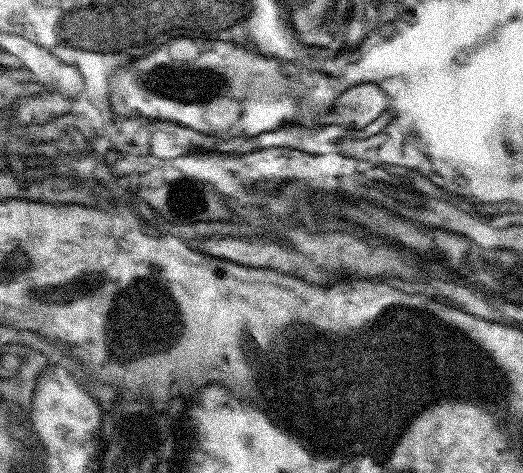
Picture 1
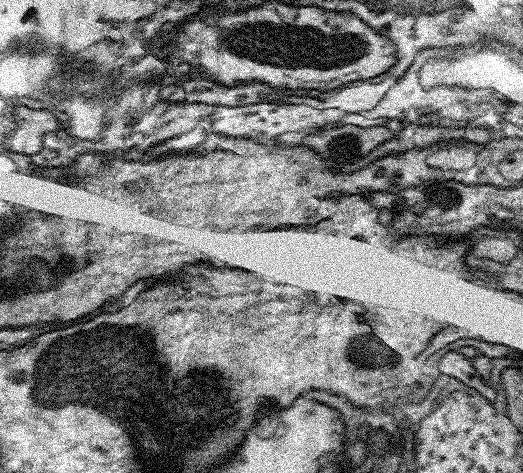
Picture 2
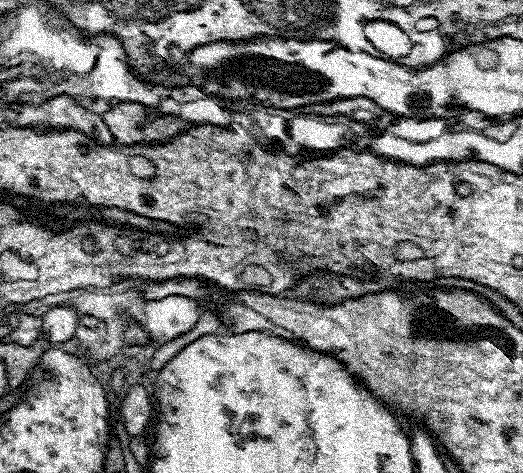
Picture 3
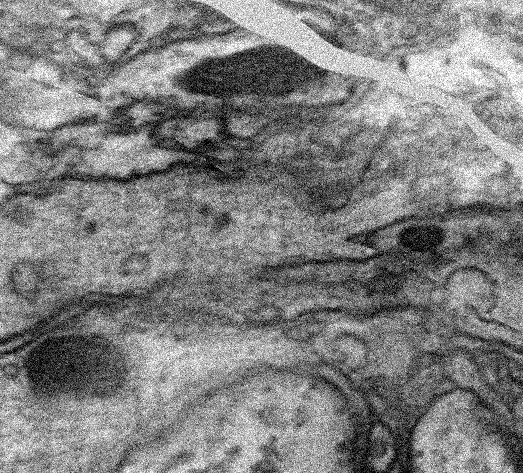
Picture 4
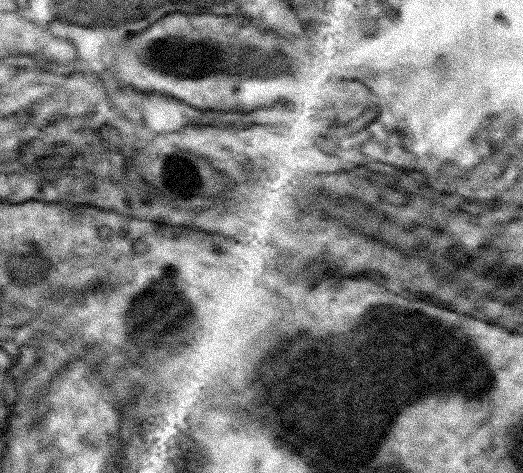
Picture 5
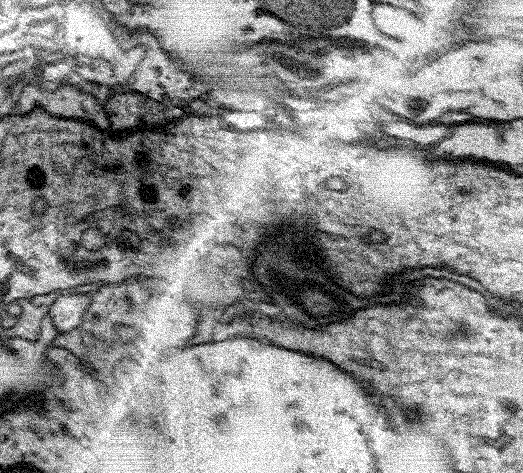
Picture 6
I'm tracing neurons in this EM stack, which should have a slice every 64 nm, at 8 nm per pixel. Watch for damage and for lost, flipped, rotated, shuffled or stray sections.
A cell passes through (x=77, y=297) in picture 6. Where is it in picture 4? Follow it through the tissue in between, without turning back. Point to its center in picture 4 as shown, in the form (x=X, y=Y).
(x=464, y=370)

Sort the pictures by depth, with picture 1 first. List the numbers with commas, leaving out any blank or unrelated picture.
1, 5, 2, 4, 3, 6

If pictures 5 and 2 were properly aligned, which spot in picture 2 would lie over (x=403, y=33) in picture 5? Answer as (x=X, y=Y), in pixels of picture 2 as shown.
(x=106, y=1)

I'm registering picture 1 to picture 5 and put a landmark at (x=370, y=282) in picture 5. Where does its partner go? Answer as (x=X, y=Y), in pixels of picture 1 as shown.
(x=386, y=284)

